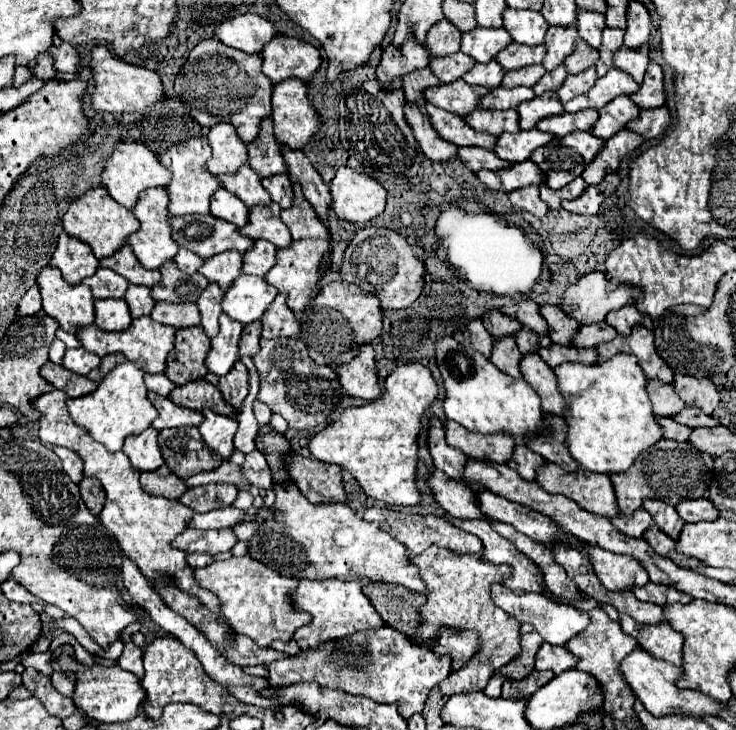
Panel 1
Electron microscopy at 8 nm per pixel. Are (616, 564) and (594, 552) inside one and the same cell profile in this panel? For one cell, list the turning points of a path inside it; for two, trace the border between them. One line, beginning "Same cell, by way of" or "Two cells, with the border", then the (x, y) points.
Same cell, by way of (606, 556)

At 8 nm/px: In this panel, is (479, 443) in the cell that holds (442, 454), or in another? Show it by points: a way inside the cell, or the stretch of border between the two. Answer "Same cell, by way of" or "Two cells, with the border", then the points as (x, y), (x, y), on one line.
Two cells, with the border (444, 423), (447, 444), (451, 446), (451, 448), (463, 452), (463, 454), (465, 454), (465, 456), (467, 456), (468, 459)

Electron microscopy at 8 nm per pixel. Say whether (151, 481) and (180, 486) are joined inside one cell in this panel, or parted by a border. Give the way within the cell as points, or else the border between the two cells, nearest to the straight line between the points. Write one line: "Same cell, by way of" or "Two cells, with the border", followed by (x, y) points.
Same cell, by way of (165, 485)

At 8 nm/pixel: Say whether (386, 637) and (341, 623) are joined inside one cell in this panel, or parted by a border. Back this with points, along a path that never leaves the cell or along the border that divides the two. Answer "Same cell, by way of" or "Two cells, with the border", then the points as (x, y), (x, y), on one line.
Two cells, with the border (302, 651), (318, 649), (318, 647), (321, 647), (321, 644), (331, 643), (356, 633), (380, 630), (385, 625)

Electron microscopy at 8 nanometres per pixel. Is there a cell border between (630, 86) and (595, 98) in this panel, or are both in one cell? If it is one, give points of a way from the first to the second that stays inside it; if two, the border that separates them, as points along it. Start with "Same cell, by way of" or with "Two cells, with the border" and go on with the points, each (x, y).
Same cell, by way of (613, 80)

